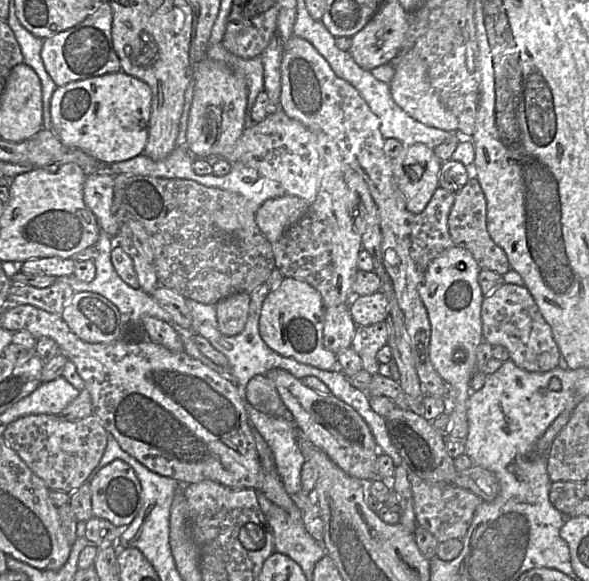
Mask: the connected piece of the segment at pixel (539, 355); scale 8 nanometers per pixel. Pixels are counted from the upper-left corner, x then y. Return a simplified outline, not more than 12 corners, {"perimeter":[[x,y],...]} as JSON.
{"perimeter":[[525,286],[484,296],[483,341],[516,366],[558,366],[551,327]]}

